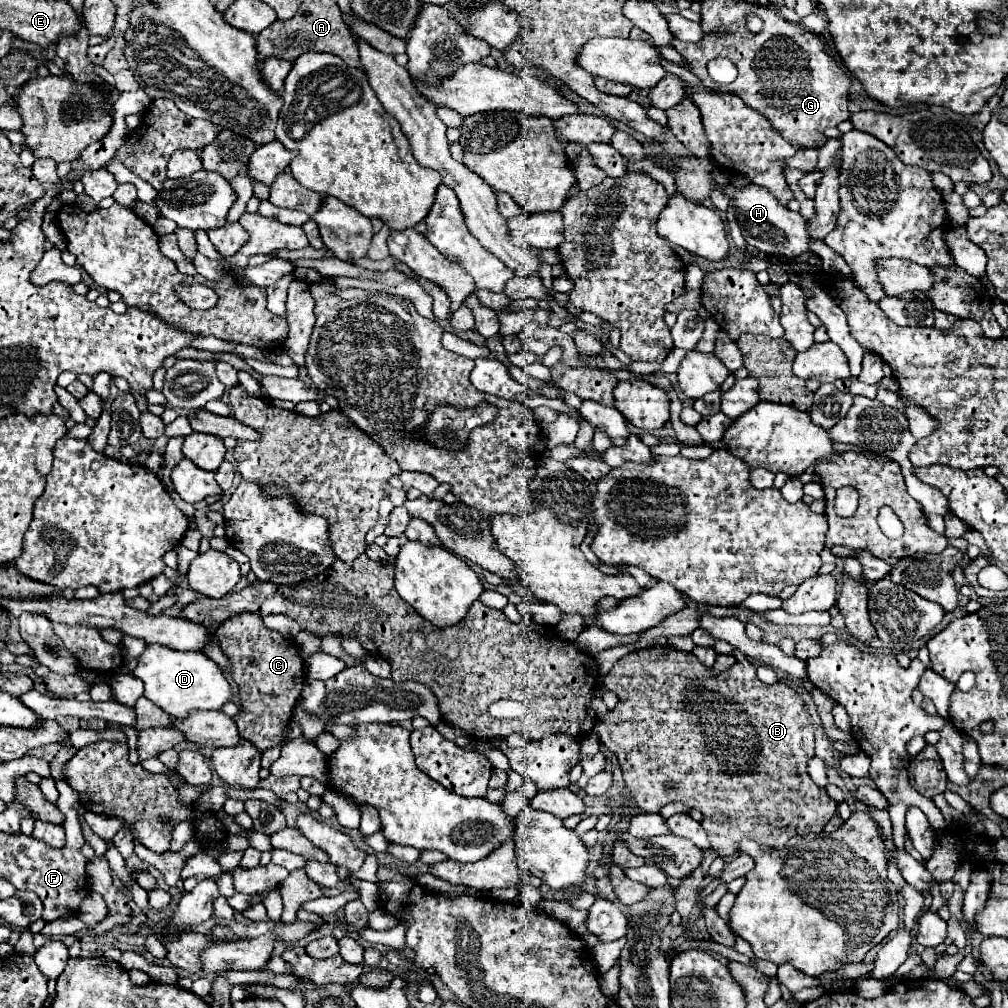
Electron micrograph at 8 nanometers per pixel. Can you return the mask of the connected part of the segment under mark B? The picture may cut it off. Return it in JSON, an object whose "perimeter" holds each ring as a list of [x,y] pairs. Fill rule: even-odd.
{"perimeter":[[[646,647],[646,649],[640,649],[640,651],[624,655],[610,669],[610,673],[602,677],[598,689],[600,691],[604,691],[604,689],[614,691],[620,697],[616,709],[612,709],[606,717],[602,717],[596,723],[594,733],[598,733],[600,741],[618,757],[620,769],[624,773],[624,783],[626,783],[628,799],[634,803],[634,805],[630,805],[632,809],[640,809],[644,813],[652,813],[652,811],[658,813],[666,803],[678,801],[678,803],[684,803],[684,805],[690,805],[690,807],[702,811],[704,813],[702,827],[708,833],[710,845],[712,845],[714,851],[718,851],[718,855],[732,855],[732,853],[736,853],[738,851],[738,843],[746,841],[746,839],[752,839],[756,843],[780,849],[780,847],[784,847],[788,843],[788,839],[792,839],[796,835],[822,833],[824,825],[834,817],[834,813],[836,813],[836,801],[830,799],[826,791],[822,791],[820,787],[816,787],[816,783],[810,779],[810,775],[806,771],[806,761],[814,757],[814,725],[812,725],[810,713],[806,709],[806,703],[786,683],[764,685],[756,677],[756,667],[748,659],[738,661],[732,669],[728,669],[726,673],[720,673],[718,677],[714,677],[712,671],[706,669],[702,663],[698,663],[698,659],[692,653],[682,653],[682,651],[674,649],[674,647]],[[666,781],[672,781],[672,785],[674,785],[672,791],[664,789]]]}

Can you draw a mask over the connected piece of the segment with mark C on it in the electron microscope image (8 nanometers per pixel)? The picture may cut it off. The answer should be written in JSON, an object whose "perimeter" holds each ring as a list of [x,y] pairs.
{"perimeter":[[[240,613],[226,619],[216,629],[216,639],[230,661],[230,675],[240,689],[238,695],[242,707],[234,717],[240,737],[252,741],[258,751],[276,747],[284,739],[292,709],[296,707],[306,681],[304,661],[298,655],[296,645],[284,639],[278,631],[268,629],[262,617],[254,613]]]}

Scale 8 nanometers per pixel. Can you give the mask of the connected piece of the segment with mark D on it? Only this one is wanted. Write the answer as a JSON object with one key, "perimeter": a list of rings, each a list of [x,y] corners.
{"perimeter":[[[146,645],[130,675],[142,679],[144,697],[174,719],[184,719],[192,709],[220,709],[232,695],[230,683],[218,665],[198,651],[172,651],[162,645]]]}

